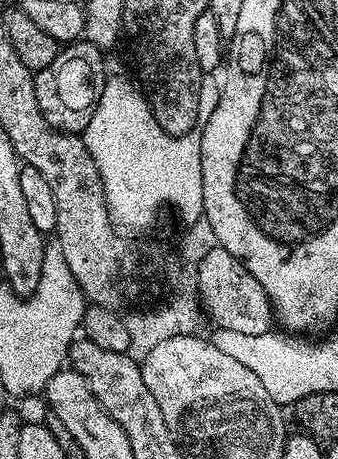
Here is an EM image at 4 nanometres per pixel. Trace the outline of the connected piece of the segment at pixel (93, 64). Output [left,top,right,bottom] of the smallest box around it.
[35,39,107,134]

